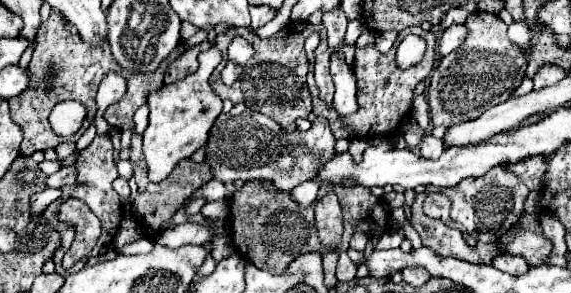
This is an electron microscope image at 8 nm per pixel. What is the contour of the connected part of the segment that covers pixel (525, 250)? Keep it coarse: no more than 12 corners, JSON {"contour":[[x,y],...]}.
{"contour":[[538,215],[504,233],[504,251],[522,255],[532,267],[544,265],[552,241]]}

